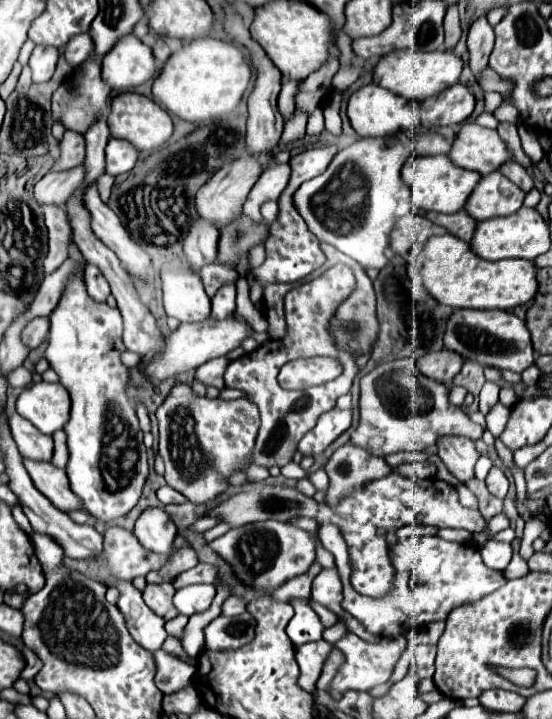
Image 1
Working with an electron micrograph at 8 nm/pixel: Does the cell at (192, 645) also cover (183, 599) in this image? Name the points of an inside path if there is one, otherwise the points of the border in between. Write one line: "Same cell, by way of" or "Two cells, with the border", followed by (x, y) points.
Two cells, with the border (189, 617), (204, 612), (205, 610), (208, 610), (211, 607), (211, 604), (213, 603), (213, 600), (216, 596), (216, 585)

